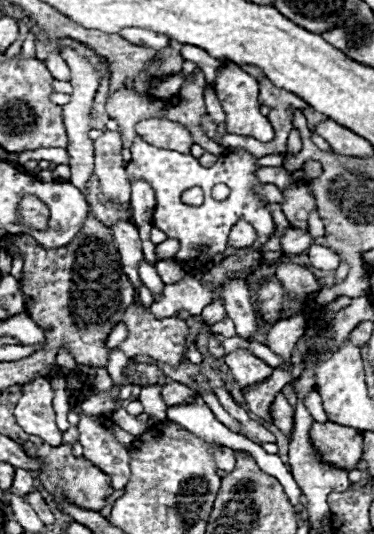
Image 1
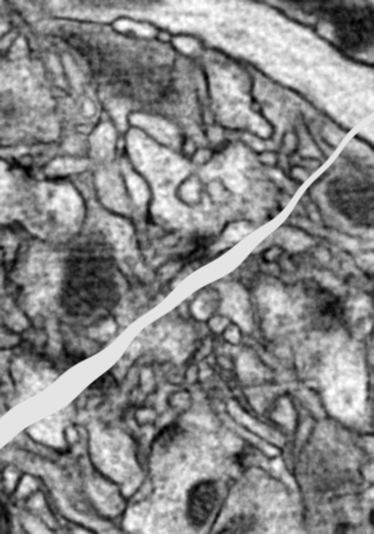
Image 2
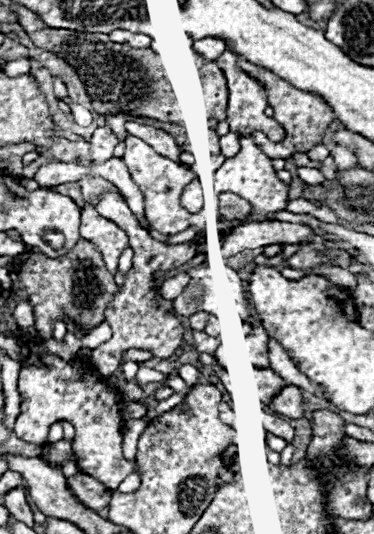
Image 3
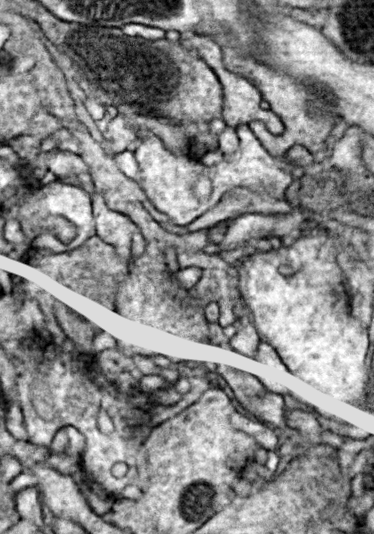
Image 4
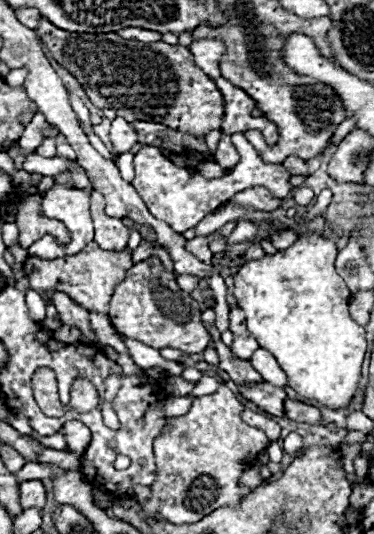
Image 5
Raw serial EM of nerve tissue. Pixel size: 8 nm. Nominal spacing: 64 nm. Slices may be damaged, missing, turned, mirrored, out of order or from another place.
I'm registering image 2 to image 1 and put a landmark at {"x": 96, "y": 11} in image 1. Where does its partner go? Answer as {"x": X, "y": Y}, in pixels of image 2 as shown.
{"x": 88, "y": 3}

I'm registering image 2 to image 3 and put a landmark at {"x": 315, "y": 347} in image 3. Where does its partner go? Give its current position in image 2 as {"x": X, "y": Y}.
{"x": 305, "y": 353}

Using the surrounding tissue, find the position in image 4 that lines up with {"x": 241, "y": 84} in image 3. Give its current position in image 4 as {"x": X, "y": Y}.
{"x": 233, "y": 79}

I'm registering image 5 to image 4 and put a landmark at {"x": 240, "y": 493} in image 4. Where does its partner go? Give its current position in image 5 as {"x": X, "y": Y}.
{"x": 244, "y": 485}

